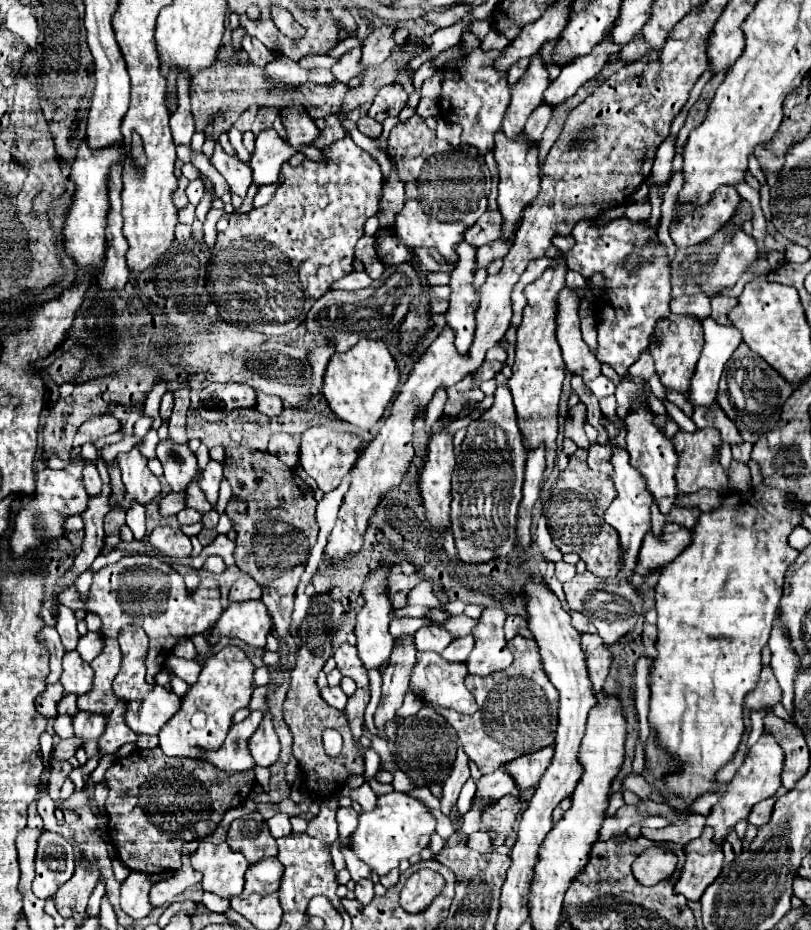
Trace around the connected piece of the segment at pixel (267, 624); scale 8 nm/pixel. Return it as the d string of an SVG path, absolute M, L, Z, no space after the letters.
M261 600L231 602L213 626L209 642L217 644L219 636L235 636L249 646L263 648L271 626L273 618Z

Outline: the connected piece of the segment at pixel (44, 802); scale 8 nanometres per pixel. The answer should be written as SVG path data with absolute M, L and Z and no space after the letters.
M47 786L41 790L41 798L39 798L39 802L37 802L37 812L41 814L41 818L43 818L47 830L59 832L59 834L63 834L67 840L71 840L71 832L69 832L69 830L55 828L55 826L57 826L57 820L55 820L55 814L53 814L53 812L55 812L55 802L51 800L51 796L49 796L49 788L47 788Z

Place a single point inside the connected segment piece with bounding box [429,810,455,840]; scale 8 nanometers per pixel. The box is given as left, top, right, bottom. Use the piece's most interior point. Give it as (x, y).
(444, 829)

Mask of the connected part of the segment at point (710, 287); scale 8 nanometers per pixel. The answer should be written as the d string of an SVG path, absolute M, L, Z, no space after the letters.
M743 230L735 232L733 240L727 242L719 252L715 270L707 280L707 286L703 286L703 292L707 296L715 296L721 288L733 286L757 258L759 258L757 240L745 234Z

